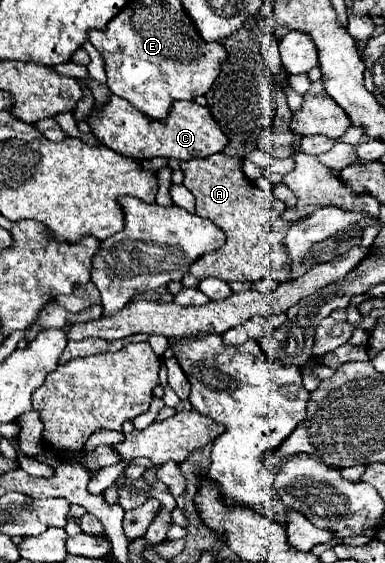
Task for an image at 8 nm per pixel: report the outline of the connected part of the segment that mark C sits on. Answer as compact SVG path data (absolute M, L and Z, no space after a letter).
M112 95L108 105L104 105L100 111L92 111L88 123L92 125L94 135L106 147L110 147L120 155L138 157L138 159L152 159L152 157L166 157L166 159L174 157L178 161L204 159L224 151L224 147L228 145L228 137L212 117L210 109L194 101L176 101L172 113L166 119L158 121L146 117L144 113L134 109L128 101Z

